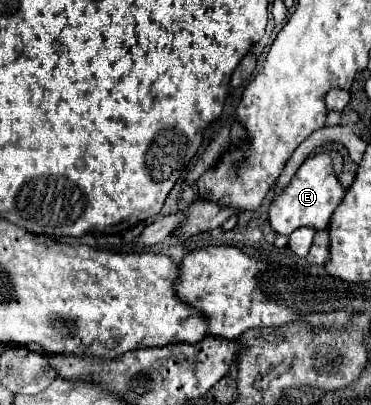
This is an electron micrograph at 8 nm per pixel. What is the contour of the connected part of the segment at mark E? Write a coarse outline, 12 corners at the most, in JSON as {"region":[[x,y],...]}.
{"region":[[329,153],[303,161],[271,201],[279,235],[327,229],[341,187]]}

